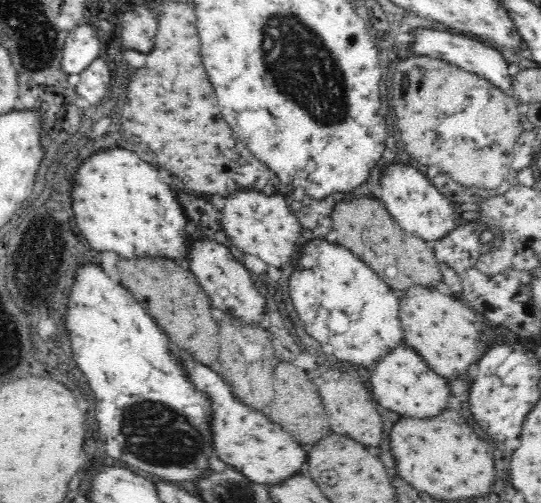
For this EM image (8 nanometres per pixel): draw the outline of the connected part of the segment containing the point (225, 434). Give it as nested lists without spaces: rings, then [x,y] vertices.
[[[183,357],[183,365],[187,370],[189,378],[197,384],[197,388],[209,392],[213,398],[213,410],[215,410],[215,420],[213,420],[213,440],[215,440],[215,450],[219,459],[231,468],[239,470],[243,476],[249,476],[249,482],[259,482],[265,486],[277,486],[291,476],[299,474],[303,464],[307,462],[307,452],[279,426],[269,422],[263,414],[239,404],[231,388],[223,384],[209,368],[205,366],[195,366],[195,362],[187,362]]]

